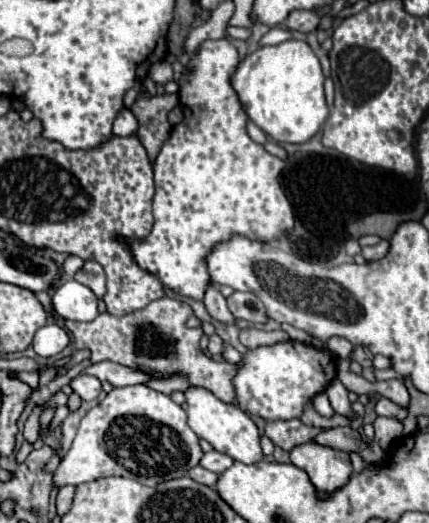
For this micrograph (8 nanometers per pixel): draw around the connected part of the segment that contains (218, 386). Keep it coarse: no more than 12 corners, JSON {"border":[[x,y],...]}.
{"border":[[184,301],[64,321],[90,361],[116,361],[236,401],[243,362],[196,351]]}

